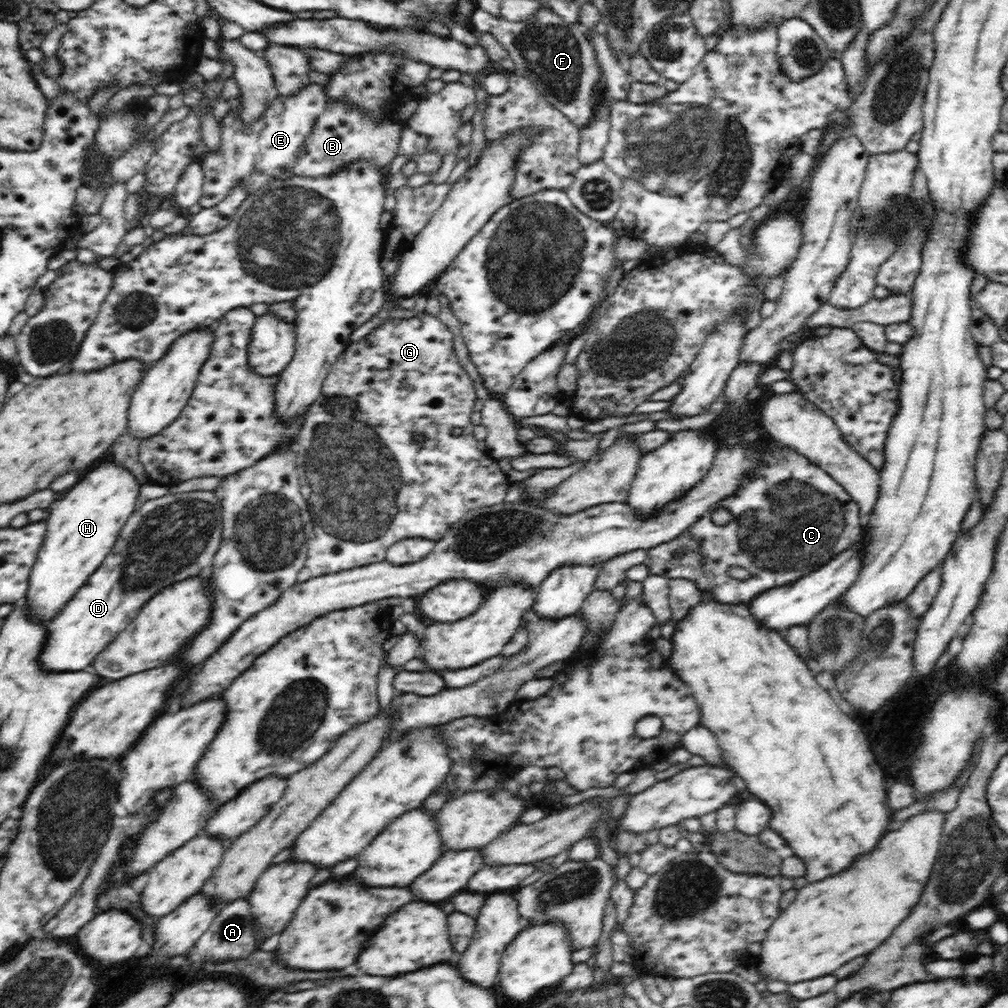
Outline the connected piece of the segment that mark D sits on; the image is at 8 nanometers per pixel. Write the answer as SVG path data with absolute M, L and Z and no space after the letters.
M196 490L196 492L166 494L166 496L162 496L162 498L154 498L154 500L148 500L147 502L144 502L144 504L140 504L134 514L128 518L124 528L120 531L118 540L116 544L114 544L112 552L108 554L106 560L100 564L100 566L88 577L88 580L76 591L76 594L74 594L74 596L61 608L60 614L47 624L48 640L46 640L46 644L44 644L44 648L42 648L40 656L38 656L38 661L40 661L41 664L40 667L48 671L79 671L91 669L94 657L99 655L100 652L108 646L108 643L116 638L116 635L119 632L128 628L128 624L132 624L132 620L138 616L137 612L142 608L142 605L146 604L156 592L166 588L168 584L174 584L176 580L181 581L188 578L188 576L194 576L194 574L198 574L202 568L212 565L219 550L221 533L223 530L222 526L222 506L213 491L204 492L204 490Z

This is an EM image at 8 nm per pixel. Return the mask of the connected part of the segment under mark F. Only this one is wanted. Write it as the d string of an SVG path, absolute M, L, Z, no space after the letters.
M544 5L534 17L520 23L509 23L501 19L500 15L489 15L479 6L470 20L475 33L488 33L504 46L513 60L515 74L528 78L548 99L548 103L568 117L578 130L583 129L595 117L594 102L603 85L602 71L593 44L586 39L579 23L568 23Z

